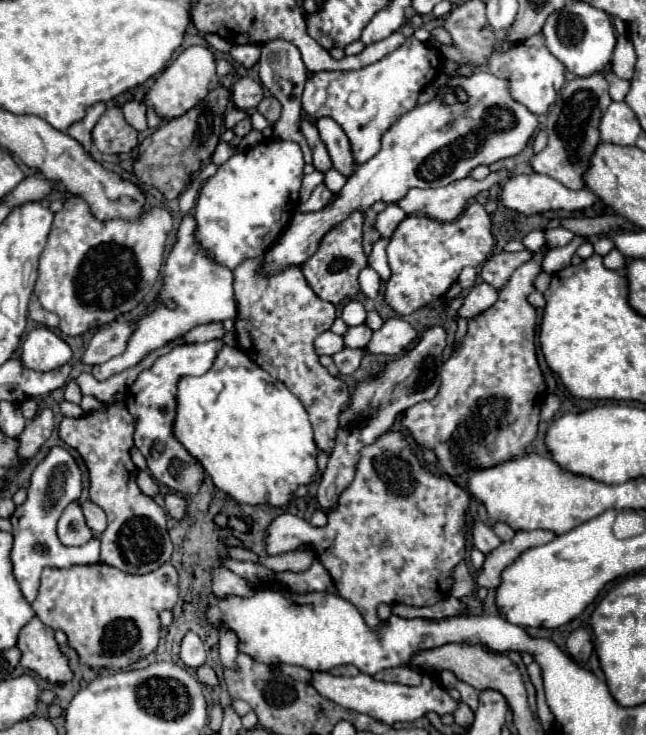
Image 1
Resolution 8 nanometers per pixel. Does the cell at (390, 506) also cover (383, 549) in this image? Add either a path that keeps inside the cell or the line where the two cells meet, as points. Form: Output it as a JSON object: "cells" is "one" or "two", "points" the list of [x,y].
{"cells":"one","points":[[384,528]]}

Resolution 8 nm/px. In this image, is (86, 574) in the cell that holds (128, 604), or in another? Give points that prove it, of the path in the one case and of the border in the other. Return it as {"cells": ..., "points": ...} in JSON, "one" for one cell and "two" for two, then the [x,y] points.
{"cells":"one","points":[[106,591]]}

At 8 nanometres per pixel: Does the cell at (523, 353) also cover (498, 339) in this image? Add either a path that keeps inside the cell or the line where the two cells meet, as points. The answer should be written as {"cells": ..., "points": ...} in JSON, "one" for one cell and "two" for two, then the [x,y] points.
{"cells":"one","points":[[505,352],[497,352]]}

